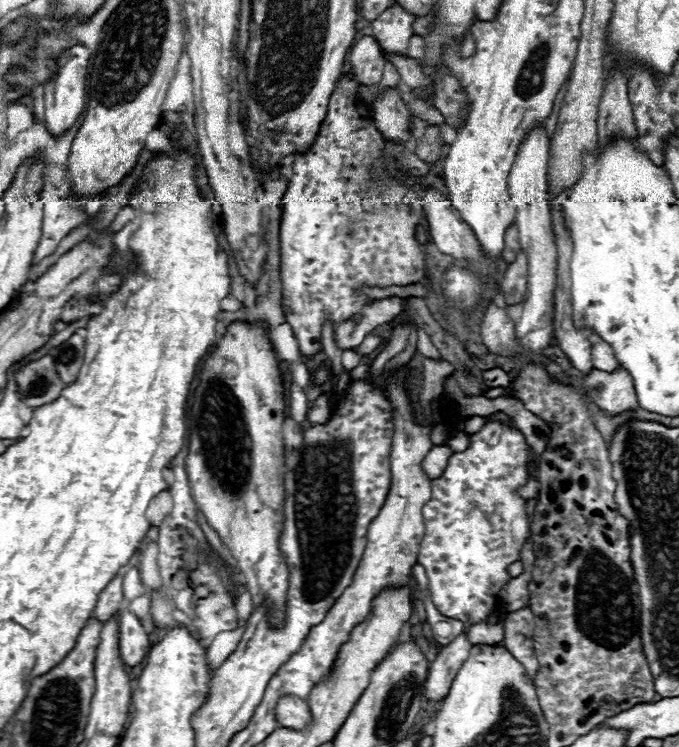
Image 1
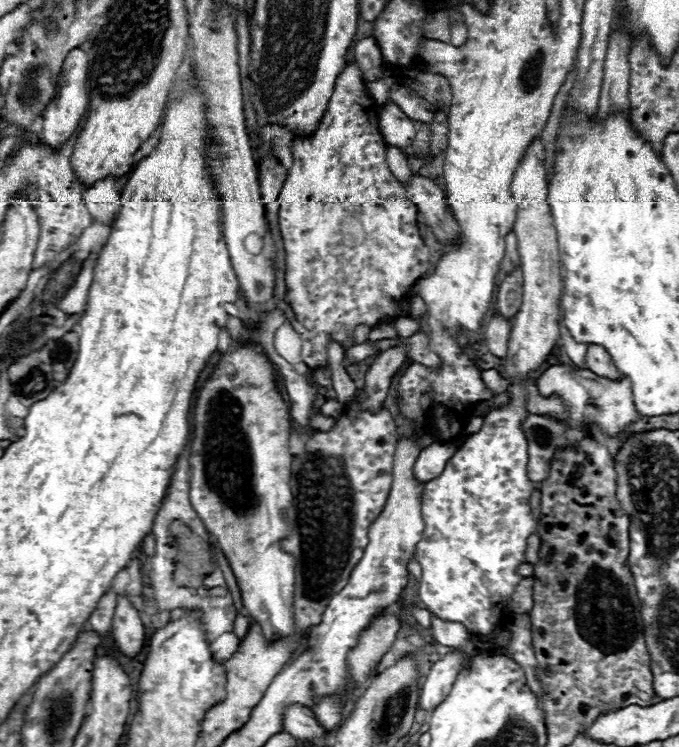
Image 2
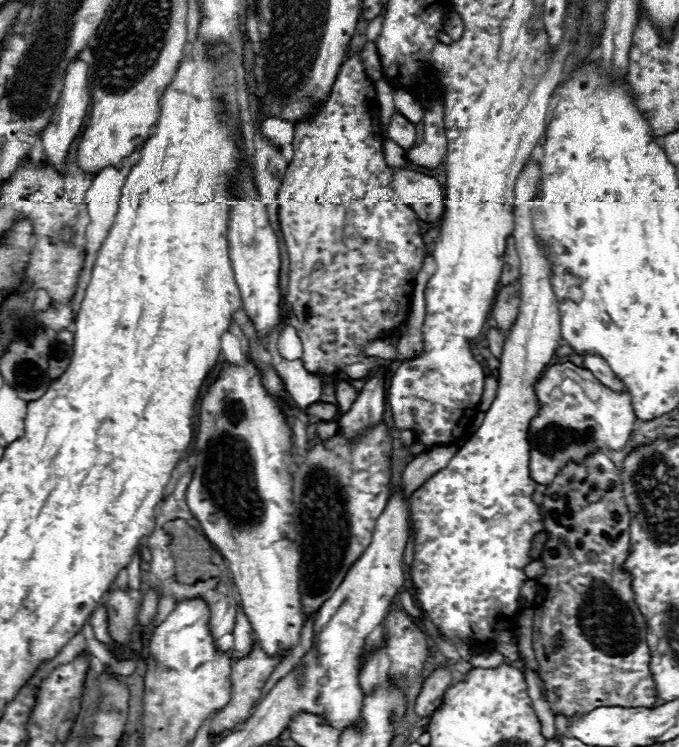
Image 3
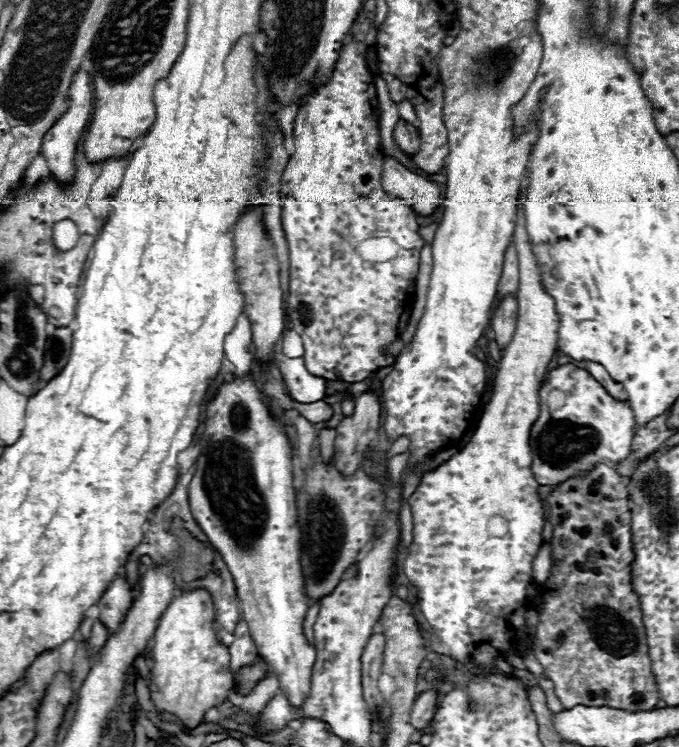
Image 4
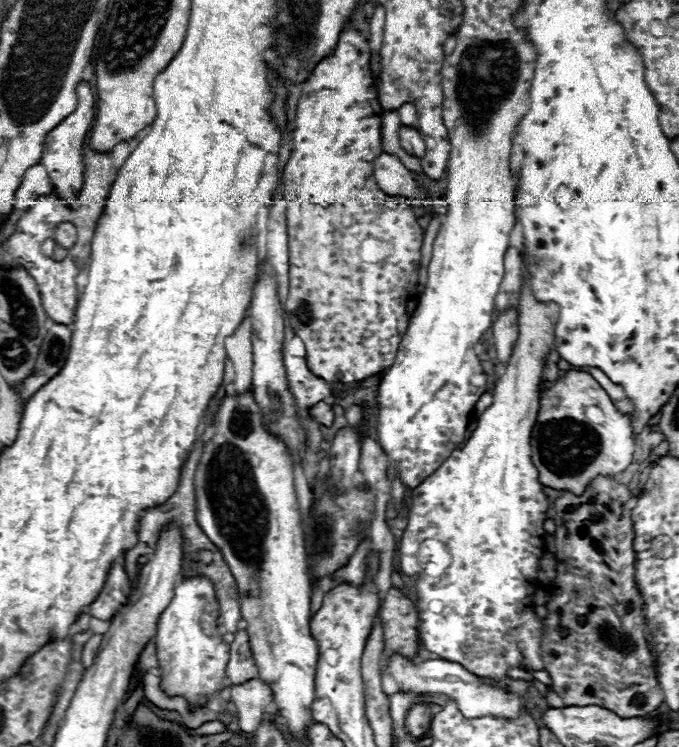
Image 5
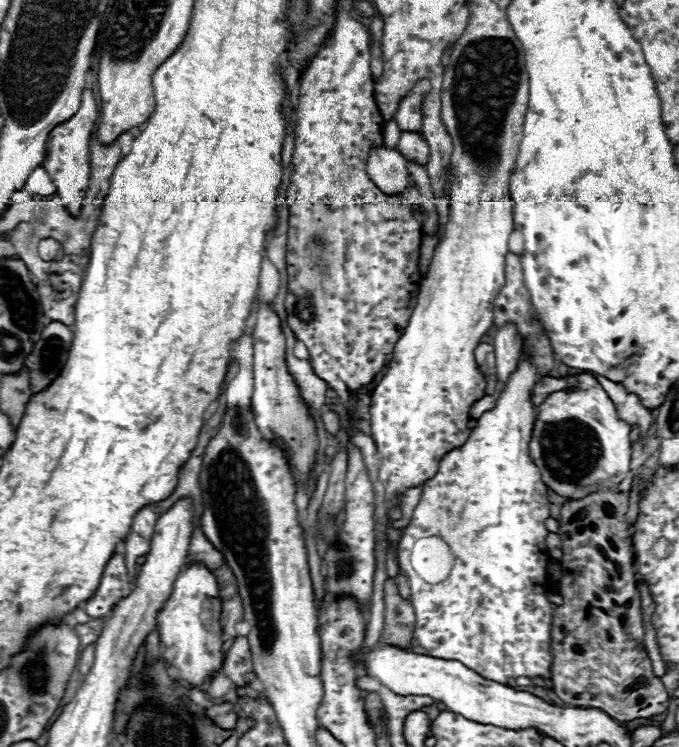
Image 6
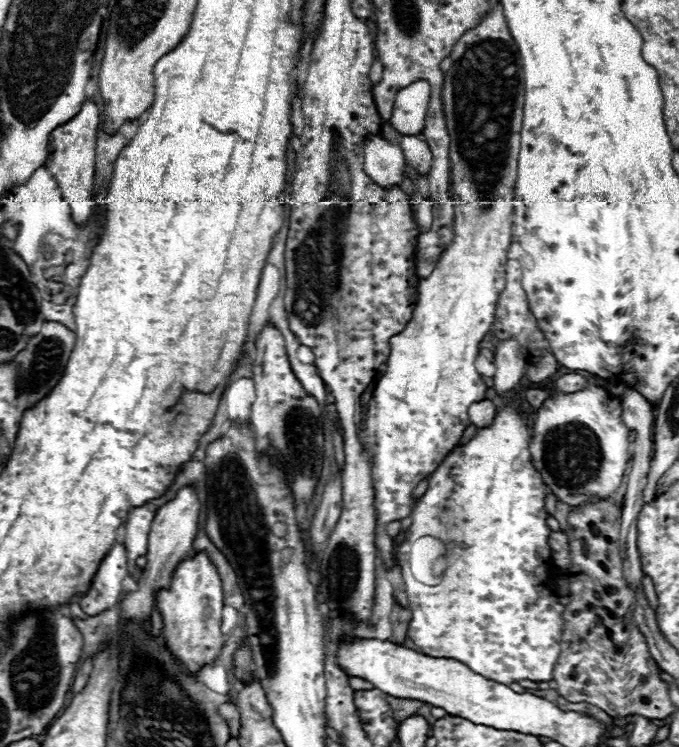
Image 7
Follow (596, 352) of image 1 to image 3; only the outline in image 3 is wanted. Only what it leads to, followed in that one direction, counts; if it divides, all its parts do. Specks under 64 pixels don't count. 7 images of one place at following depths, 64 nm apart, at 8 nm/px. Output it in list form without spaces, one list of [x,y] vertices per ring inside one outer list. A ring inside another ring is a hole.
[[[588,354],[582,358],[582,362],[582,366],[590,370],[602,384],[606,384],[612,390],[624,390],[624,382],[616,378],[616,374],[612,374],[610,366],[604,362],[604,358],[600,358],[600,354]]]

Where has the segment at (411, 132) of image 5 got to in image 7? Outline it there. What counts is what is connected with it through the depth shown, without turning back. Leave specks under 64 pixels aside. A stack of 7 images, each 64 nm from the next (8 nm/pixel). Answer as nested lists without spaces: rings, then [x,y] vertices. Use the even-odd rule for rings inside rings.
[[[402,136],[398,146],[406,158],[406,162],[420,174],[428,174],[432,166],[432,152],[424,140],[418,136]]]

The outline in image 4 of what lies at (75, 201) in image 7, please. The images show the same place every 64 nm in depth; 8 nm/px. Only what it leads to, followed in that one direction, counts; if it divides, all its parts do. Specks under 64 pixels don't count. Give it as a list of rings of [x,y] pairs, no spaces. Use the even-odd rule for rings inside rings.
[[[80,68],[74,78],[72,78],[72,84],[68,88],[68,110],[54,122],[54,126],[44,134],[42,138],[42,154],[48,162],[48,168],[50,172],[54,174],[54,178],[62,184],[68,184],[72,182],[74,178],[74,154],[76,154],[76,144],[90,120],[90,114],[92,114],[92,90],[90,90],[90,78],[88,74]]]

